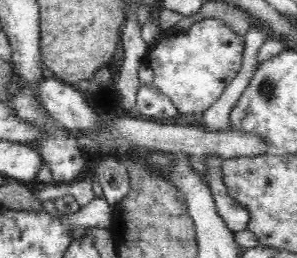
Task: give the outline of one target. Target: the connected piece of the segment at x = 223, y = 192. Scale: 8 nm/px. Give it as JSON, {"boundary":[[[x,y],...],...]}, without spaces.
{"boundary":[[[207,157],[207,159],[208,179],[210,179],[212,187],[210,191],[217,207],[217,213],[231,232],[237,233],[237,231],[248,229],[249,214],[245,208],[229,196],[222,179],[222,171],[219,171],[219,166],[217,166],[219,158]]]}

